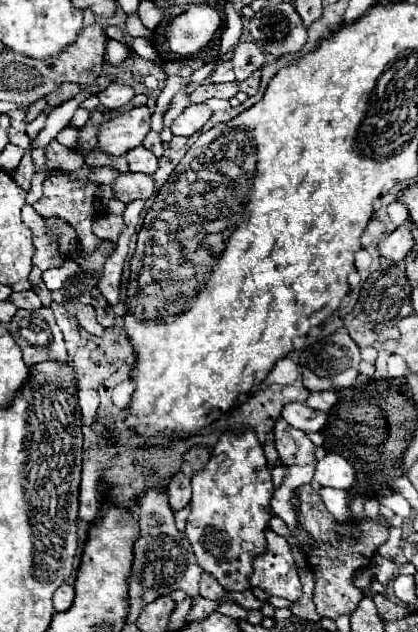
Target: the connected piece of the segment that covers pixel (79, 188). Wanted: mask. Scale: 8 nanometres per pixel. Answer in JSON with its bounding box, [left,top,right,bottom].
[35,174,99,252]

